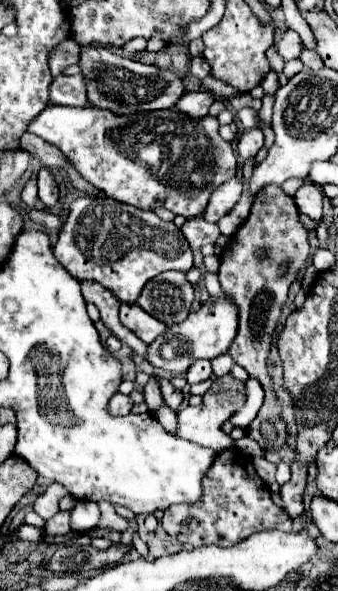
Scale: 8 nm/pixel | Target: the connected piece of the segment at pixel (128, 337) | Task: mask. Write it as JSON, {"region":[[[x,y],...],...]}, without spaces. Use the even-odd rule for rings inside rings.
{"region":[[[80,281],[80,287],[82,287],[82,295],[86,301],[92,301],[98,309],[100,309],[100,319],[104,321],[104,325],[122,341],[126,343],[134,353],[138,353],[140,357],[146,357],[146,349],[148,345],[144,345],[140,339],[136,339],[136,335],[124,327],[118,319],[118,307],[120,307],[120,301],[106,289],[102,287],[100,283],[96,281]]]}

